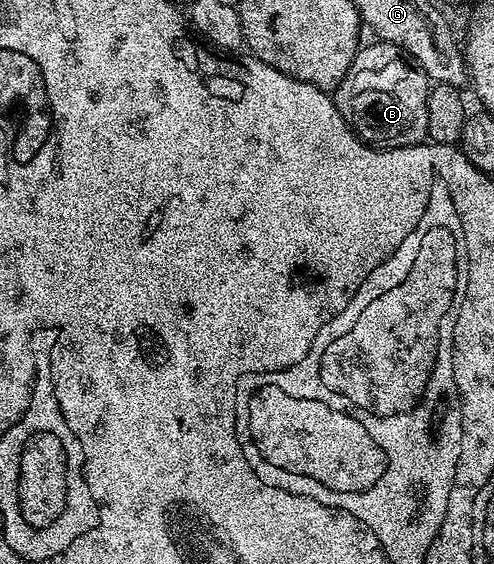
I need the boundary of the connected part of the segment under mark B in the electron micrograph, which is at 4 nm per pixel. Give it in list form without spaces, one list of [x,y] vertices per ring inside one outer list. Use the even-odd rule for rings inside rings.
[[[374,43],[360,47],[345,78],[335,87],[337,110],[360,140],[376,148],[408,148],[424,143],[429,126],[427,76],[401,46]]]

